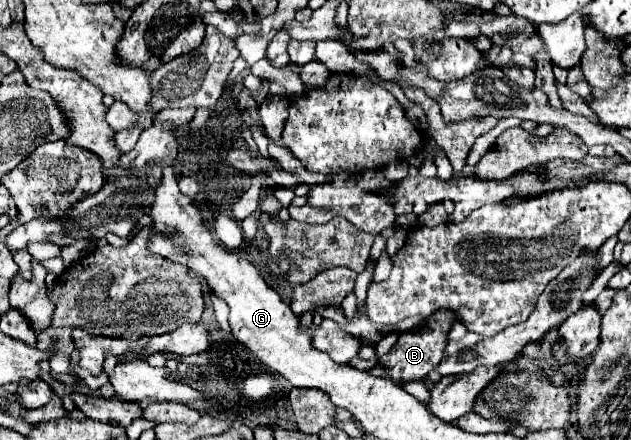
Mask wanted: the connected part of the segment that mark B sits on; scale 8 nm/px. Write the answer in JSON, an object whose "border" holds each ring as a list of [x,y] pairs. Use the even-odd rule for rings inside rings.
{"border":[[[436,312],[430,316],[430,322],[414,332],[404,332],[400,334],[398,342],[392,346],[392,350],[384,356],[378,358],[378,366],[370,370],[374,376],[384,376],[390,378],[392,382],[414,382],[414,380],[424,380],[424,376],[436,368],[436,364],[444,358],[444,348],[448,340],[448,330],[454,324],[454,316],[450,312]]]}

